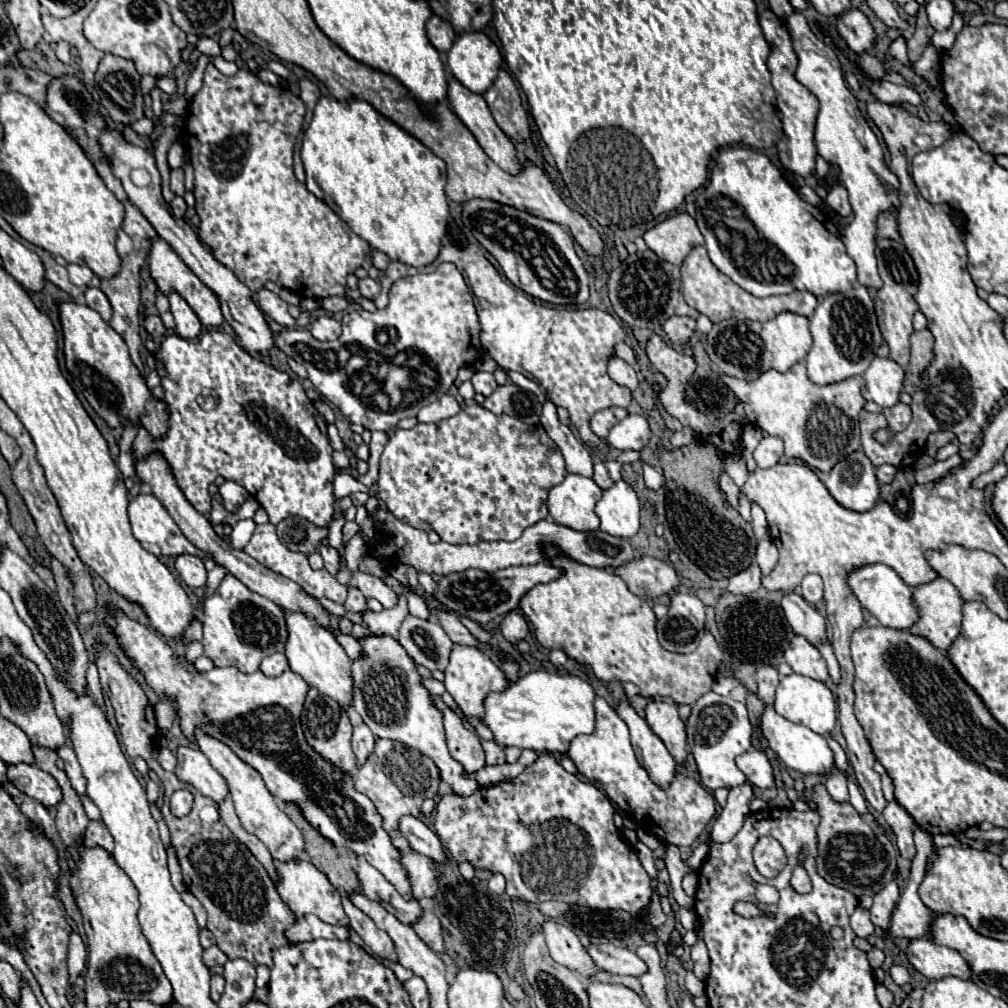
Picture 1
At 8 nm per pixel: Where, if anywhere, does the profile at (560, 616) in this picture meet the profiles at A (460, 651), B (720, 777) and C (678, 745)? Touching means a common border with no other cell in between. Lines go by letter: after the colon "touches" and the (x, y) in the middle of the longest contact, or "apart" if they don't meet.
A: apart
B: touches (700, 696)
C: touches (666, 699)

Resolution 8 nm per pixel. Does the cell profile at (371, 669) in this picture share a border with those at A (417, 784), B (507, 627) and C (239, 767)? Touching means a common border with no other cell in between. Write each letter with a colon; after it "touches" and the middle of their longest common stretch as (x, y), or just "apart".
A: touches (414, 749)
B: apart
C: apart

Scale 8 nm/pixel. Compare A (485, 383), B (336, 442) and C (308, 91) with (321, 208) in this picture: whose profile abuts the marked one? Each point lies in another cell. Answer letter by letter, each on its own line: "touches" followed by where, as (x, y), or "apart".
A: apart
B: apart
C: touches (305, 109)

